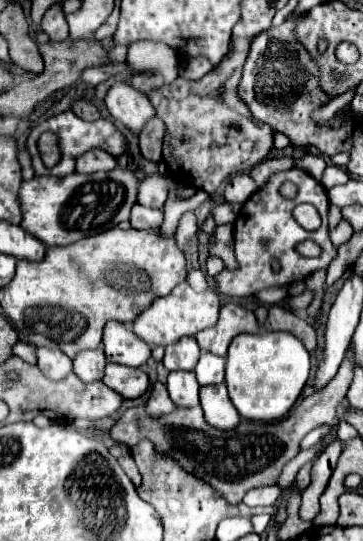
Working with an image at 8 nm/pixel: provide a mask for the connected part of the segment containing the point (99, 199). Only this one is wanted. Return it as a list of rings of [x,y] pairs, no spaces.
[[[123,165],[89,175],[71,173],[67,177],[33,177],[31,181],[23,181],[19,189],[23,213],[21,227],[49,247],[71,245],[129,221],[131,207],[137,203],[139,183],[141,179]]]

